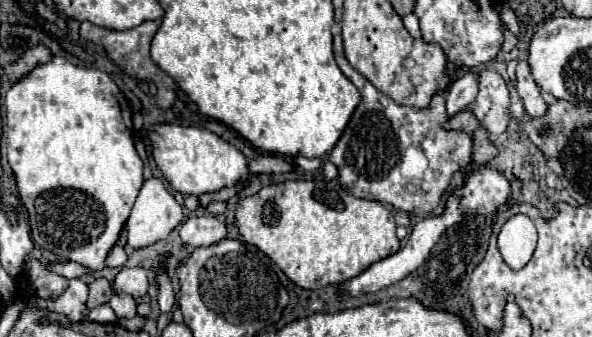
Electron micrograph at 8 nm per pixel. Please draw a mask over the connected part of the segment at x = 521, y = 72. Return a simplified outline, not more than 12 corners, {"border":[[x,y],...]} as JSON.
{"border":[[526,59],[516,67],[516,91],[530,117],[542,117],[546,103]]}

